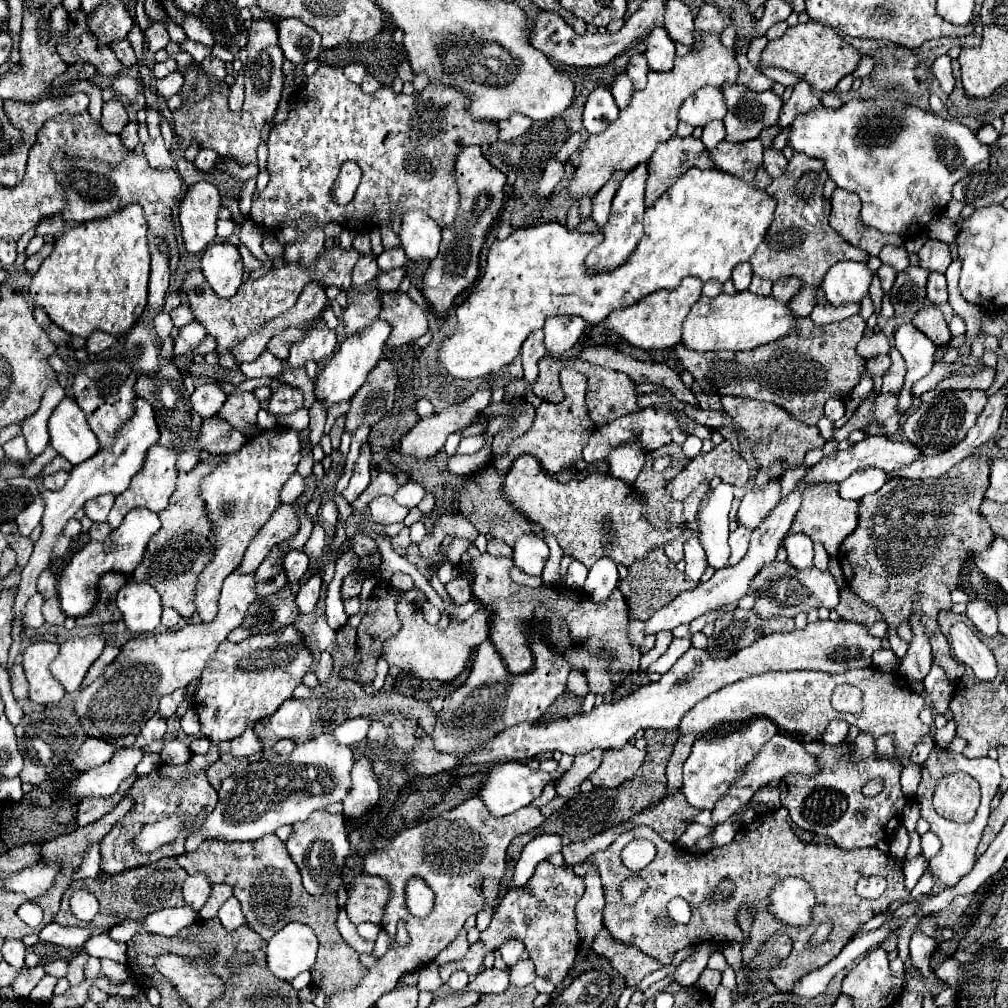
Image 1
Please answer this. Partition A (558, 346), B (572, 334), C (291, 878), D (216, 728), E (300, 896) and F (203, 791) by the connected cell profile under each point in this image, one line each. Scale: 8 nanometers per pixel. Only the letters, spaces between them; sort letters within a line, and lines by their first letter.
A B
C E
D
F

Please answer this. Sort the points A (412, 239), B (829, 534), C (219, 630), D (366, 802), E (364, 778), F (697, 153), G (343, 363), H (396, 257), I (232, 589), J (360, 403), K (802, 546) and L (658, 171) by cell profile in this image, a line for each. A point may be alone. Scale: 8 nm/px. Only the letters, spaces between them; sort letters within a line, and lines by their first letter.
A
B
C I
D E
F L
G
H
J
K

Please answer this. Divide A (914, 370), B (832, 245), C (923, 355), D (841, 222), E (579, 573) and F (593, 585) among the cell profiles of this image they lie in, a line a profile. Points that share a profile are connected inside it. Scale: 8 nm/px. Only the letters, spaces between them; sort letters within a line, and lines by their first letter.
A C
B
D
E
F

